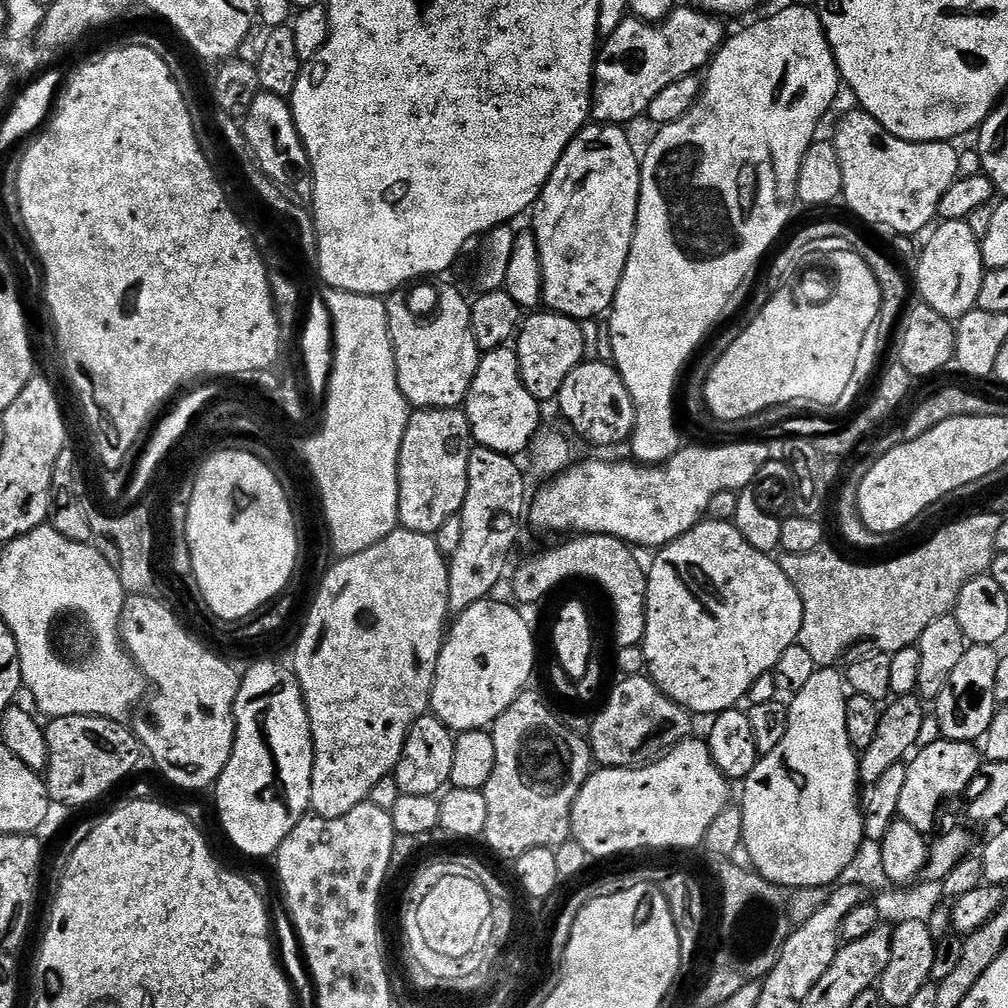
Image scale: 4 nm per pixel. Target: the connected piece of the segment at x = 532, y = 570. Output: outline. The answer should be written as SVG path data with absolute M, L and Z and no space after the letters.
M572 534L567 537L565 544L556 544L545 550L541 556L528 560L512 576L512 592L521 600L519 603L536 604L547 592L552 592L567 576L585 576L596 584L601 584L608 591L612 604L616 607L616 644L621 648L643 645L646 634L646 606L648 605L648 577L645 565L635 556L633 549L617 536L589 536L587 534Z

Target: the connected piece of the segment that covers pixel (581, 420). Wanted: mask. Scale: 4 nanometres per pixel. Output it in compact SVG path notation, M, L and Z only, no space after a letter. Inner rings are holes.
M585 359L562 382L558 397L560 412L568 419L568 424L584 440L608 448L611 444L631 441L636 425L636 407L634 398L620 377L620 372L611 363L603 364L600 360Z

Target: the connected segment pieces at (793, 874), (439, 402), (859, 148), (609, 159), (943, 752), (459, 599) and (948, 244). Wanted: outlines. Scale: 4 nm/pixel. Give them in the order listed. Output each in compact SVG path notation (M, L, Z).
M836 666L817 668L814 678L810 678L810 682L806 682L806 686L795 689L793 696L796 697L790 700L788 704L790 722L786 726L786 738L782 738L782 743L775 750L770 750L770 754L761 756L756 761L754 770L750 770L748 777L742 781L742 788L744 788L744 801L742 801L744 843L742 848L745 853L748 851L748 856L752 859L751 867L777 889L788 888L787 890L795 890L797 888L809 888L810 886L828 888L835 885L843 877L844 871L854 862L854 858L865 840L865 813L862 811L862 796L860 800L860 791L862 791L860 761L856 749L853 748L850 742L850 734L846 734L846 706L848 705L849 693L846 691L845 673Z
M444 284L436 292L436 309L429 316L419 316L408 305L403 291L397 290L387 297L388 325L394 346L398 386L413 409L460 408L467 401L468 391L480 365L481 350L474 342L472 329L472 306L469 297L464 297L452 284Z
M855 110L856 112L848 112L840 120L840 125L836 128L836 137L834 143L836 146L836 153L838 154L838 162L842 162L842 186L844 191L842 193L843 203L848 203L848 208L856 216L861 216L868 224L885 224L892 232L901 232L904 236L912 236L915 232L920 232L933 219L937 219L940 211L940 203L942 202L942 194L946 194L946 190L950 190L950 186L960 176L958 170L958 158L960 152L957 151L951 143L945 142L943 144L915 144L914 142L906 142L902 138L894 138L894 134L890 134L880 125L869 112L863 110Z
M592 122L585 126L566 146L531 213L530 228L536 234L542 258L544 304L551 311L561 312L571 320L589 322L595 316L603 317L611 309L612 299L616 296L630 258L638 218L642 160L638 152L636 156L632 140L624 132L627 131L623 127L614 124Z
M936 738L933 744L926 744L907 761L908 773L906 783L903 785L902 796L898 801L900 807L898 816L899 819L910 822L910 826L928 834L936 824L940 803L947 796L956 796L959 792L966 791L971 786L976 772L978 776L982 768L982 752L975 743L967 740Z
M473 447L468 463L468 489L460 507L462 543L448 566L448 607L459 614L480 600L489 599L504 576L508 555L520 536L520 519L526 516L524 476L517 461L489 448Z
M946 220L928 240L920 261L916 264L914 288L920 291L919 299L938 310L950 321L957 321L976 307L978 289L985 274L984 259L980 249L980 237L970 230L967 220Z

